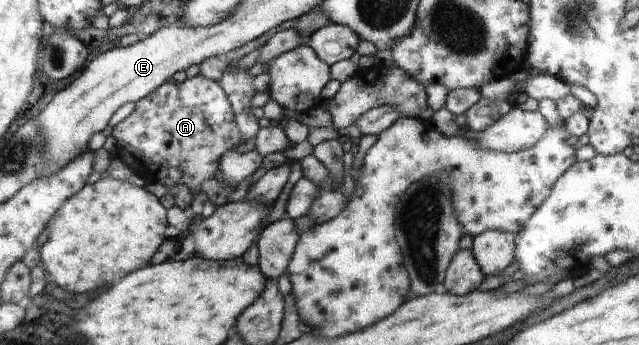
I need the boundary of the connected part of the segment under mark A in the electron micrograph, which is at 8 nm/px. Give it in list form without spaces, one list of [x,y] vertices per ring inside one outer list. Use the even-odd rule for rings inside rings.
[[[198,73],[182,83],[174,84],[171,79],[161,84],[152,94],[136,101],[134,111],[112,129],[112,135],[116,146],[106,169],[109,177],[137,187],[151,180],[166,188],[184,185],[191,192],[205,192],[216,207],[232,202],[229,198],[236,188],[225,181],[220,162],[225,152],[243,143],[243,136],[232,102],[218,81]]]

